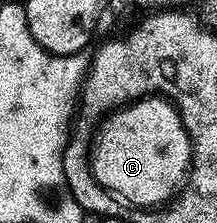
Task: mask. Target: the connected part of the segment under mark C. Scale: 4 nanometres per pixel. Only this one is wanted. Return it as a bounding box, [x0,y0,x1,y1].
[90,95,191,207]

